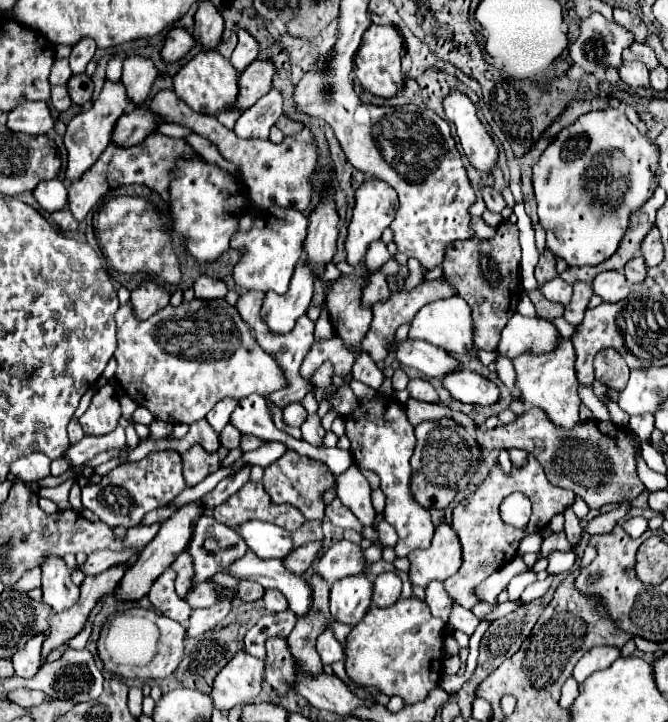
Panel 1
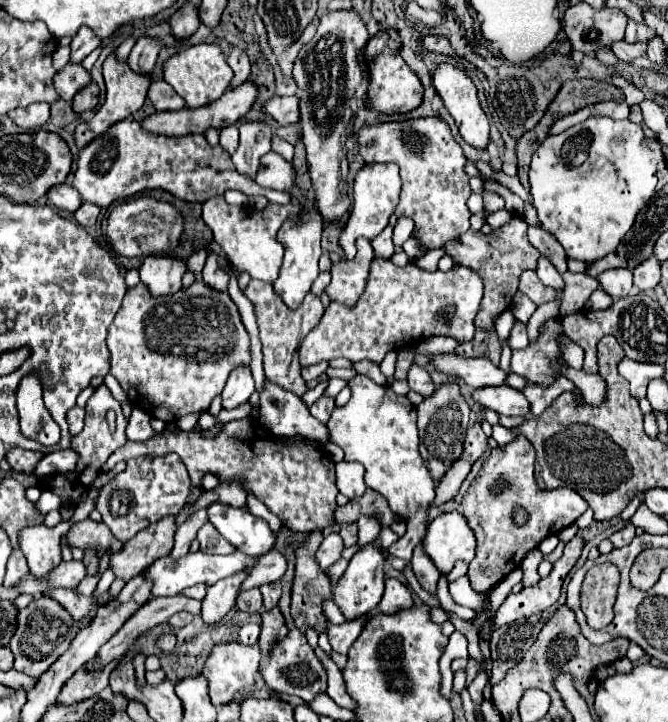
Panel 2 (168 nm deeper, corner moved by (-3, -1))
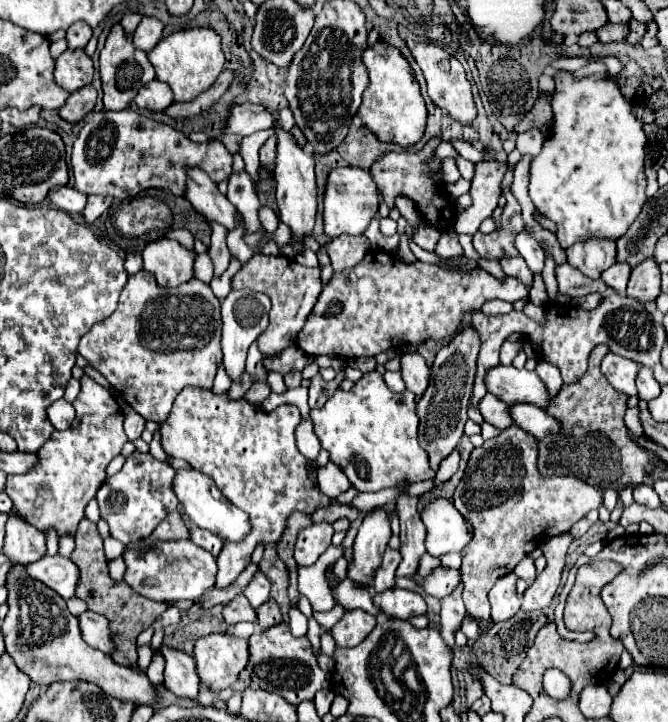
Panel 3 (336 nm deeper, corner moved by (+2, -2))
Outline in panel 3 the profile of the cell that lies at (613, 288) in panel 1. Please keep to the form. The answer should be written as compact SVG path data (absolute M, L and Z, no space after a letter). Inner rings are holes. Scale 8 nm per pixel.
M614 263L612 267L608 267L602 273L602 281L620 295L626 295L628 277L630 277L630 265L628 263Z

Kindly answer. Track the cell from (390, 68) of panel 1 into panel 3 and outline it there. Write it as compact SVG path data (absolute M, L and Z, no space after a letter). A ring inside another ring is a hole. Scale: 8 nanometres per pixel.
M376 41L374 45L366 47L362 53L362 61L368 67L370 75L370 85L364 91L362 105L358 109L364 125L374 131L380 141L394 141L400 145L416 143L424 133L426 105L412 67L404 59L404 55L386 41Z

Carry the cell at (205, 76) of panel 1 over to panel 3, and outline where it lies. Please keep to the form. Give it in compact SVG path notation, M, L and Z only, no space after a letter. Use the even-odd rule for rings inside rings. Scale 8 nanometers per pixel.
M208 27L186 29L168 35L148 53L148 59L156 69L156 79L170 85L176 101L192 101L200 93L208 91L224 69L224 53L220 47L220 37Z

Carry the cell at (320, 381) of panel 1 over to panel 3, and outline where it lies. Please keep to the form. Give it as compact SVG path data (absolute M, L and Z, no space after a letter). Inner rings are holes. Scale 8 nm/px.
M296 345L294 347L288 347L288 351L284 349L284 353L280 353L276 359L262 359L264 366L268 370L273 370L281 373L282 375L288 375L292 371L304 371L306 365L310 365L314 359L310 355L306 355L302 349L298 349Z

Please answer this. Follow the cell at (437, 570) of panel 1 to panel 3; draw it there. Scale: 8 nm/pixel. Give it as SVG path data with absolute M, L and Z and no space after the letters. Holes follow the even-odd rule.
M436 499L428 503L422 511L422 521L428 529L426 551L432 557L460 553L472 539L472 531L468 531L466 519L448 499Z

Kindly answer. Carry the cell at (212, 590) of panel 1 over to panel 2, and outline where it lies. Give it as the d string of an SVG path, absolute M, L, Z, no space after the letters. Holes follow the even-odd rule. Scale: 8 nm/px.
M151 596L149 602L145 602L111 636L111 640L101 646L101 650L97 652L99 664L105 666L113 658L121 658L137 638L141 638L151 628L155 628L159 624L165 624L175 612L181 612L181 610L187 610L191 614L199 614L201 612L201 602L193 600L193 598L187 598L187 596L169 596L169 598L155 598L155 596Z

